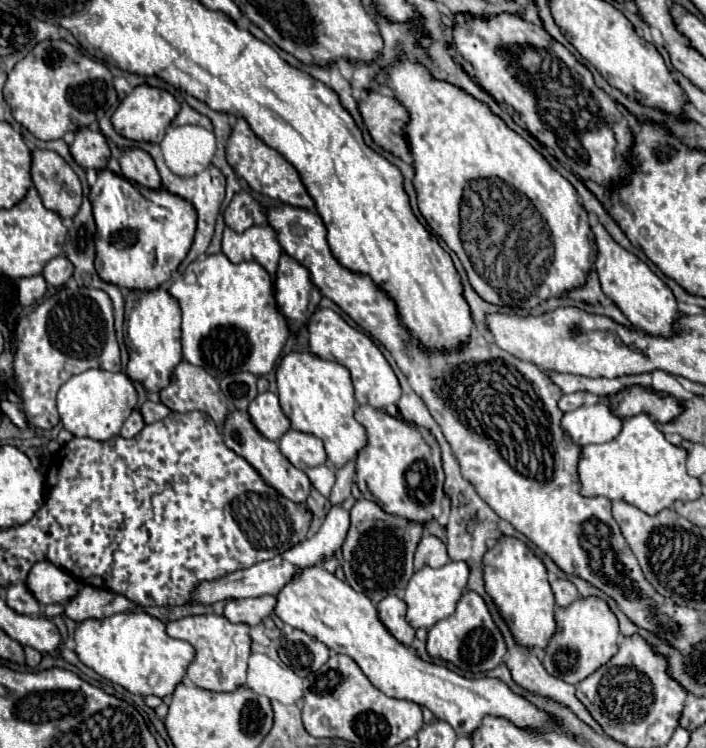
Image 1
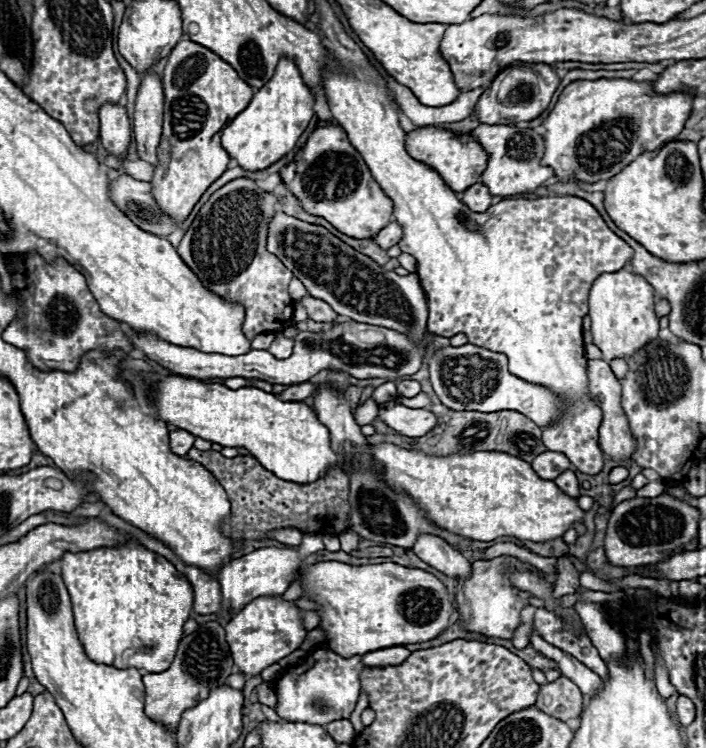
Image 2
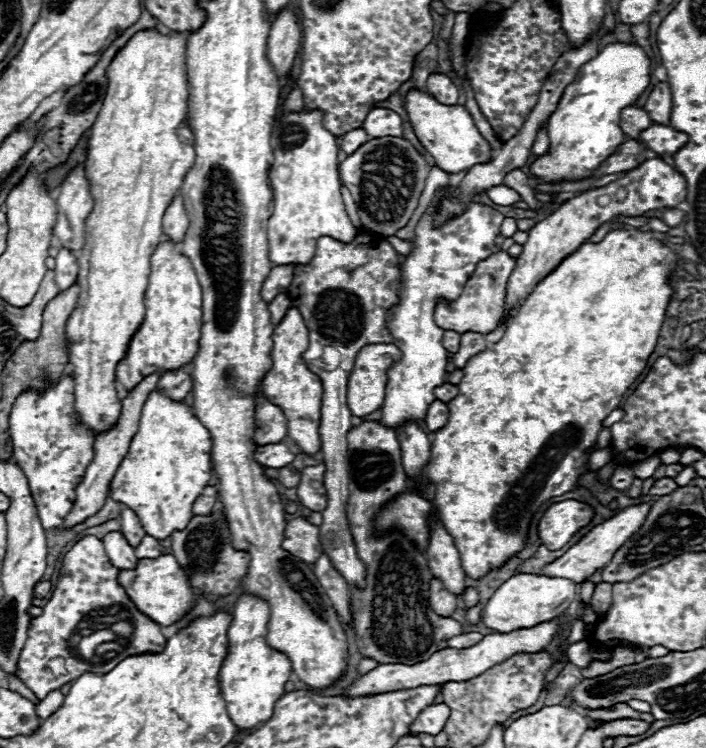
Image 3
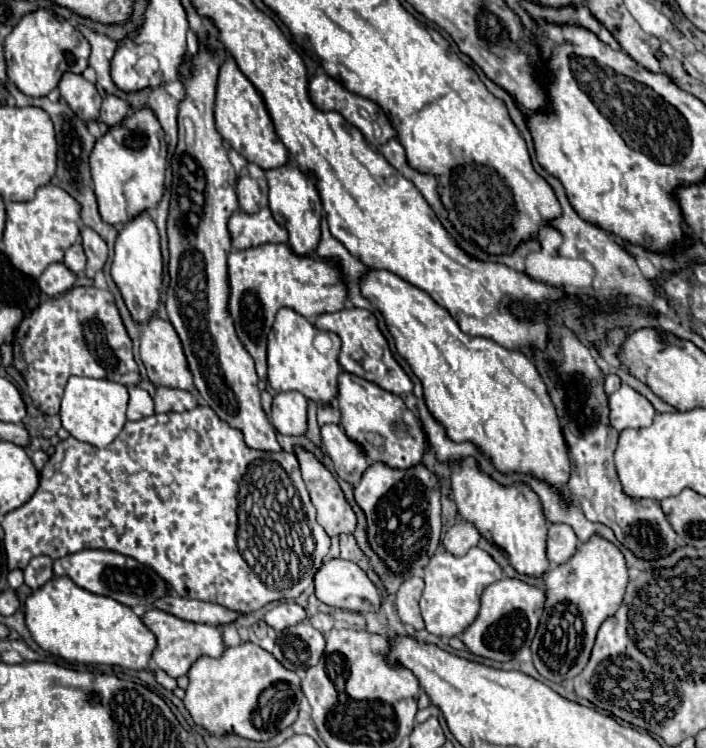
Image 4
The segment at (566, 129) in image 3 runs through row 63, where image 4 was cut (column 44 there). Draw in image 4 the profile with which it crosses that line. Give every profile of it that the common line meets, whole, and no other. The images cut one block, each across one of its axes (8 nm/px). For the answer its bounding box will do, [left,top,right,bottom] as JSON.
[26,578,156,670]

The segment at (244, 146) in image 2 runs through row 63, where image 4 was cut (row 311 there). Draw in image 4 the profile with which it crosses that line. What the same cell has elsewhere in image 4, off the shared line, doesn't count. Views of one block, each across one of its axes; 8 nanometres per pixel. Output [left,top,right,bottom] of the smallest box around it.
[268,308,342,404]

